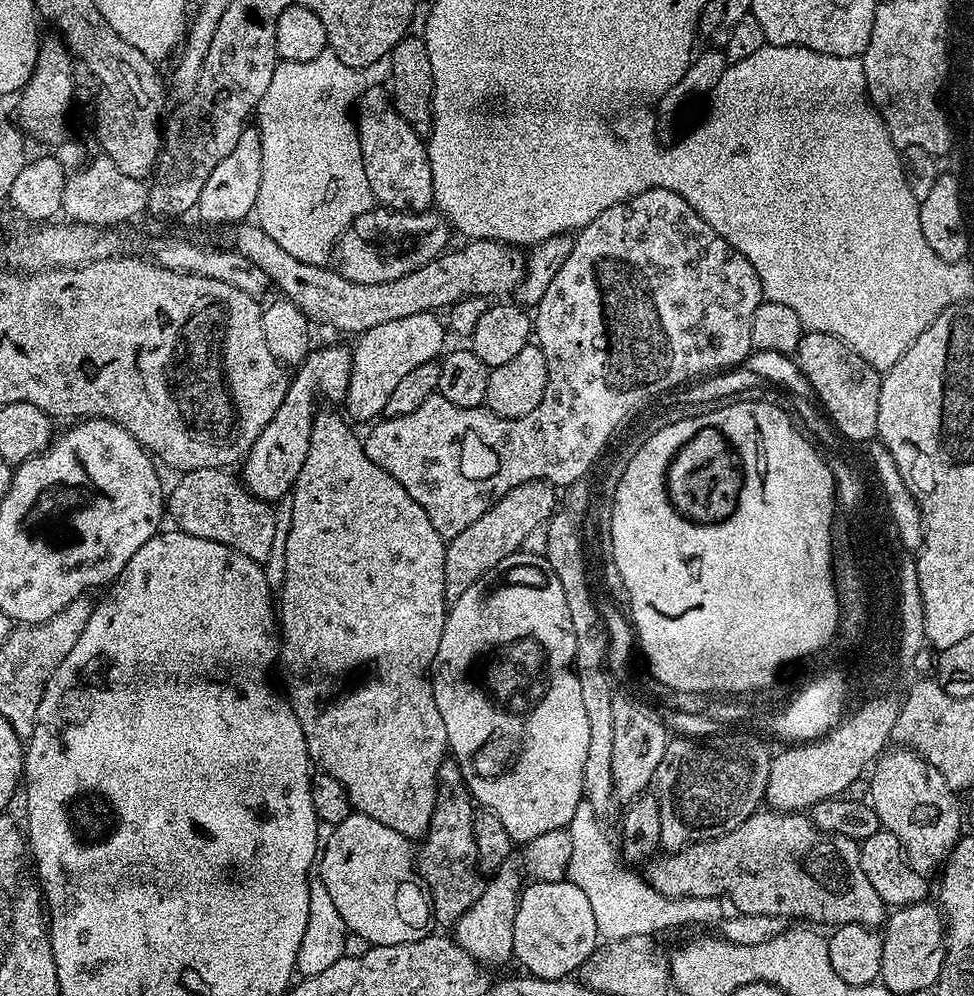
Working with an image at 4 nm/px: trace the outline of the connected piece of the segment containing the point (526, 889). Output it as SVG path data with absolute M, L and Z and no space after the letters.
M567 878L549 880L547 882L528 882L523 885L518 902L518 910L514 914L514 946L512 954L515 963L520 963L525 973L536 976L539 980L562 980L571 977L580 967L593 959L592 951L598 943L594 913L589 899L582 890L574 886Z

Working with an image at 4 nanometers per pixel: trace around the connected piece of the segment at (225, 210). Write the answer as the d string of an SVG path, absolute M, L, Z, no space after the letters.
M245 130L238 138L234 150L206 178L206 186L202 186L202 194L198 198L195 211L208 224L229 224L235 226L247 221L253 215L258 198L258 186L262 182L262 146L260 134L256 130Z

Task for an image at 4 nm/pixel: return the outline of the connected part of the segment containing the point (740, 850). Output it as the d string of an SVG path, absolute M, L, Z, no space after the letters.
M757 810L746 818L746 822L742 822L742 826L713 840L698 840L677 852L657 855L647 861L646 868L648 884L666 896L726 898L729 905L732 903L736 907L733 909L737 913L746 916L787 916L796 922L821 920L827 926L861 924L875 929L879 929L886 920L884 899L874 886L870 886L870 878L866 878L862 871L859 843L818 830L811 818L798 812Z

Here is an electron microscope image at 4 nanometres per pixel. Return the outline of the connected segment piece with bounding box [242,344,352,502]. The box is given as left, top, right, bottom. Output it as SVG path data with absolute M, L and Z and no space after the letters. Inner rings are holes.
M328 344L325 348L313 347L295 369L288 382L288 393L278 406L278 414L270 420L266 430L258 434L254 446L248 451L242 461L244 476L242 483L248 491L253 492L260 500L280 502L289 495L296 484L298 474L302 474L302 462L306 462L306 454L310 454L310 430L312 419L318 411L316 391L327 376L336 372L336 380L340 386L347 385L348 375L352 369L352 348L344 344Z

